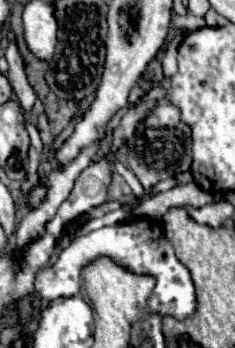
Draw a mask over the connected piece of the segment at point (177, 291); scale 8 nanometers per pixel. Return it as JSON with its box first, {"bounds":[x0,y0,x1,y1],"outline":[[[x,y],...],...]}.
{"bounds":[31,220,195,322],"outline":[[[127,220],[117,226],[105,226],[101,230],[95,230],[83,238],[73,240],[57,258],[55,264],[43,266],[35,274],[35,314],[31,316],[35,322],[39,322],[41,310],[47,308],[57,298],[77,296],[79,292],[79,274],[81,268],[87,266],[97,256],[107,254],[115,262],[127,266],[129,270],[137,274],[153,274],[157,278],[157,284],[153,288],[153,304],[149,306],[151,312],[159,314],[171,314],[175,318],[187,318],[195,312],[195,288],[191,282],[189,272],[185,272],[185,266],[177,260],[171,244],[163,236],[161,224],[149,222],[149,220]]]}

